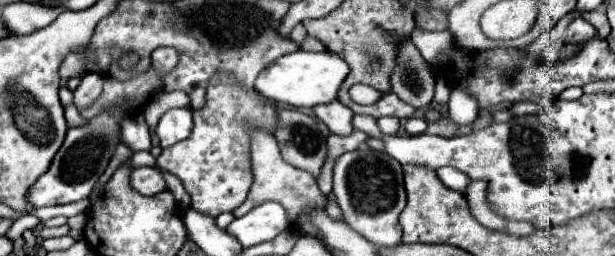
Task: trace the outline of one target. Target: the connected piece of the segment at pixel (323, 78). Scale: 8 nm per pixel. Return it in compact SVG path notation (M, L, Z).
M297 50L285 54L271 62L255 80L255 90L277 104L287 104L295 108L313 108L317 104L327 104L337 98L337 90L345 80L349 66L333 52L305 52Z

